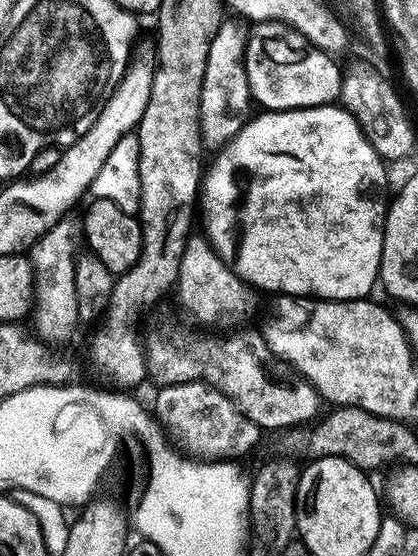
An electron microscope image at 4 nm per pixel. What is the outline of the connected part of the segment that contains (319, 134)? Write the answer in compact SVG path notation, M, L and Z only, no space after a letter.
M326 105L323 107L302 107L292 111L271 111L266 110L265 115L258 119L250 118L241 132L229 140L224 147L216 152L213 164L208 164L203 175L203 186L199 191L199 208L205 214L205 231L209 243L214 251L222 259L232 260L233 238L237 235L237 263L235 270L237 278L246 284L254 283L257 287L262 287L265 291L291 295L294 297L316 297L319 299L363 299L370 293L373 282L377 279L377 270L381 267L383 256L383 237L386 235L385 224L383 222L383 203L377 200L376 183L381 183L385 179L385 167L376 149L369 144L365 134L361 132L361 127L356 123L340 105Z

